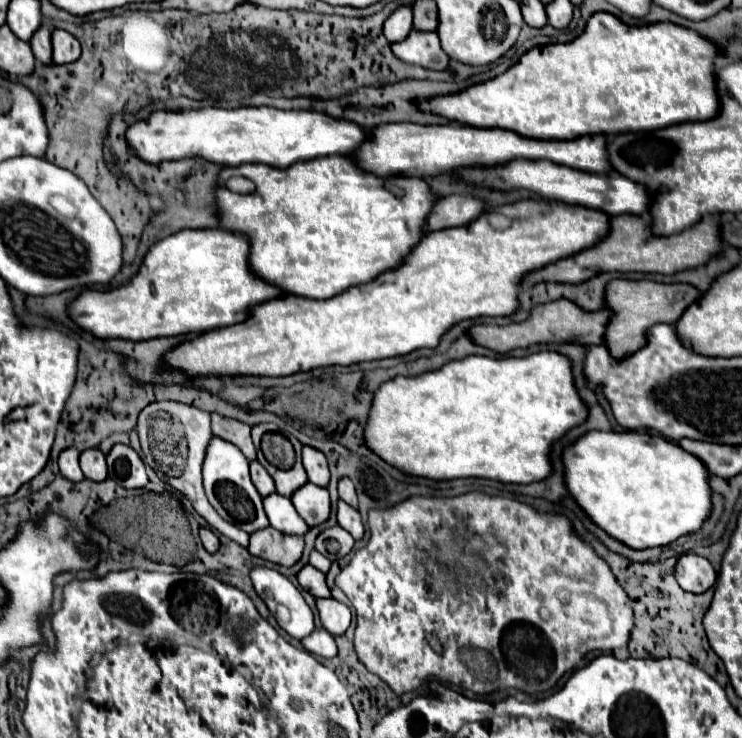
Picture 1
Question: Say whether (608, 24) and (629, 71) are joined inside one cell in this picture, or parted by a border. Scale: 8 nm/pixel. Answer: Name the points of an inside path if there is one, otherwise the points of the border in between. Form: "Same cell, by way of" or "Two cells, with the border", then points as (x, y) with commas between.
Same cell, by way of (628, 44)

